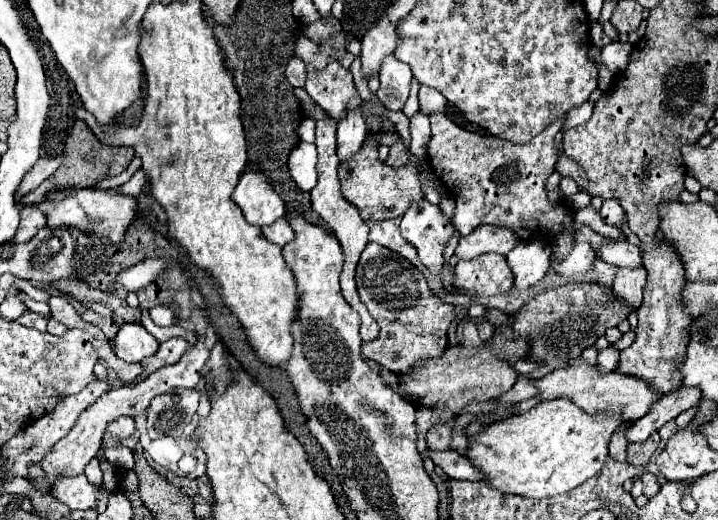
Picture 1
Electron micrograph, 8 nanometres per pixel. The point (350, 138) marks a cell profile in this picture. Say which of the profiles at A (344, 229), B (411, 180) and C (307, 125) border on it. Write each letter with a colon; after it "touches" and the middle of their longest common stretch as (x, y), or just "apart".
A: touches (336, 142)
B: touches (358, 150)
C: apart

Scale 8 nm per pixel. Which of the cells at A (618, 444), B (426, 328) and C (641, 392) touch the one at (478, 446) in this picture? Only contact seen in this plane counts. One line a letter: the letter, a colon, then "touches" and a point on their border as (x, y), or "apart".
A: touches (610, 438)
B: apart
C: touches (583, 409)

